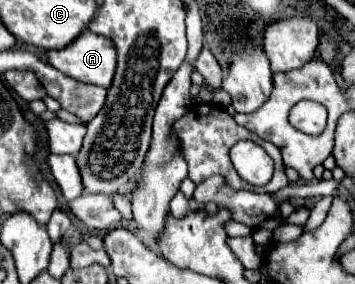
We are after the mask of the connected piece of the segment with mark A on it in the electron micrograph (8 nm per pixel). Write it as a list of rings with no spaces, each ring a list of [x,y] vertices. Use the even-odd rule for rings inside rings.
[[[85,31],[73,47],[49,51],[47,57],[53,67],[59,67],[59,71],[65,71],[69,77],[105,89],[111,87],[117,67],[117,49],[111,39],[91,31]]]

